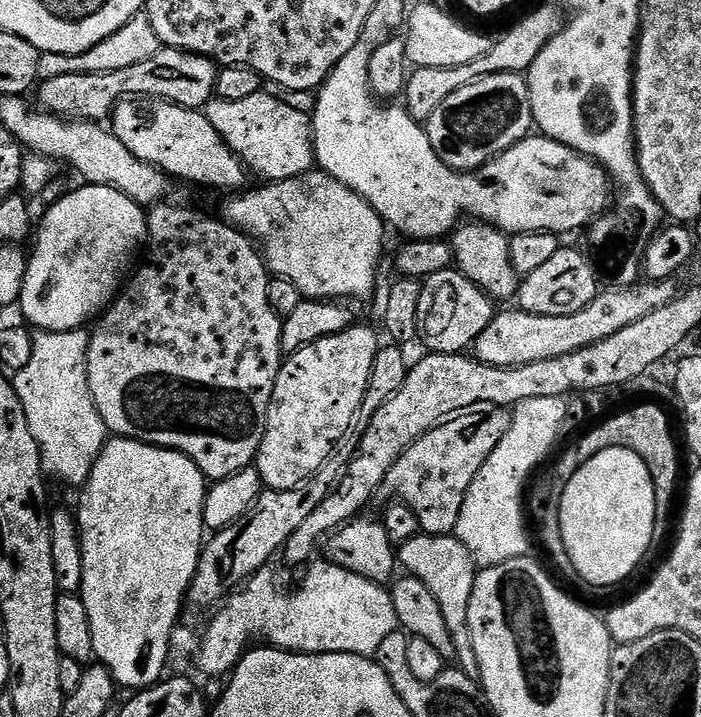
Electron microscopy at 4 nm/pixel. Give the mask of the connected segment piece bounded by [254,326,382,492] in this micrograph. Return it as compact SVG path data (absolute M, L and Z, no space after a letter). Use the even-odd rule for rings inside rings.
M347 328L342 334L322 338L302 350L291 353L281 363L280 372L274 382L274 394L268 404L268 425L258 450L254 467L260 473L260 483L273 492L294 490L316 475L325 464L333 459L332 451L336 443L353 427L356 412L362 406L364 395L370 382L376 352L382 346L382 340L376 337L372 328Z

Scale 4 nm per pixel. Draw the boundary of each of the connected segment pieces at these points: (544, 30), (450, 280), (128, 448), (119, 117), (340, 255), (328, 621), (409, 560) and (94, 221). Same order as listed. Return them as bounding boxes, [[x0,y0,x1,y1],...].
[[402,4,566,122],[418,270,494,354],[74,438,206,690],[110,98,250,194],[222,170,386,300],[196,562,399,677],[399,534,479,681],[18,183,148,332]]

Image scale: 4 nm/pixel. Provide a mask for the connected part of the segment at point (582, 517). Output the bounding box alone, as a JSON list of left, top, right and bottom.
[560,448,656,588]

